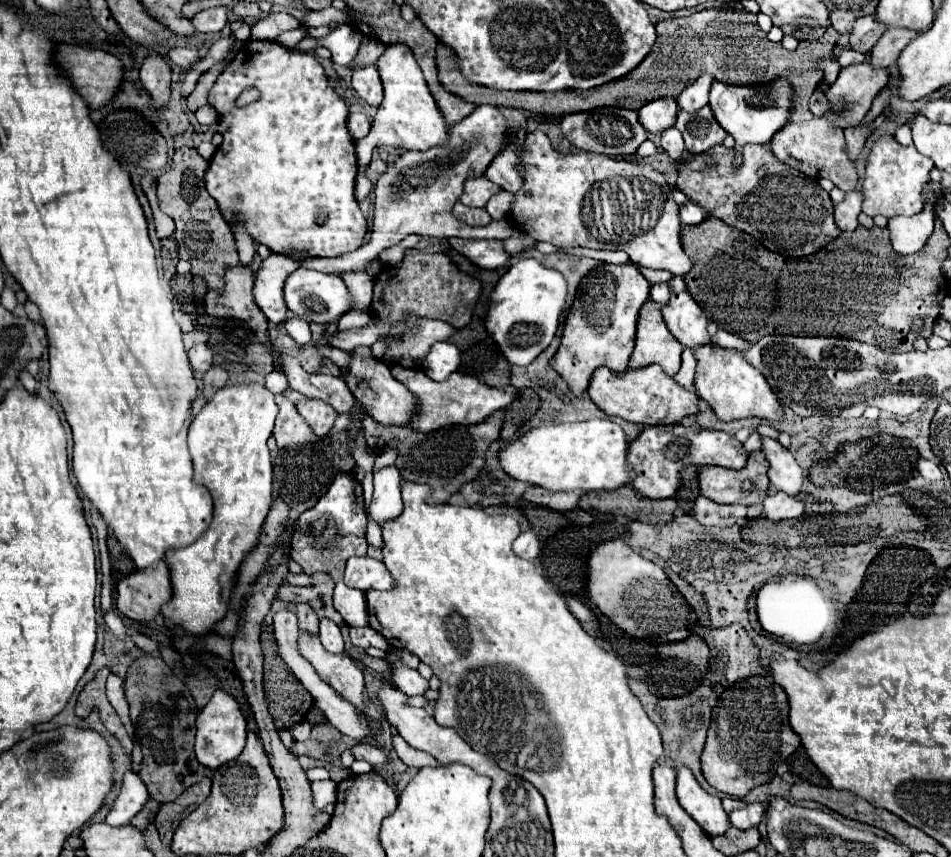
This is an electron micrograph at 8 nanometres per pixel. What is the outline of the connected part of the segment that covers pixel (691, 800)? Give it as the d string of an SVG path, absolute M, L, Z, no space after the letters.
M678 767L676 779L676 795L684 811L712 837L722 835L730 829L728 813L722 809L722 801L714 795L708 795L698 781L694 779L688 767Z

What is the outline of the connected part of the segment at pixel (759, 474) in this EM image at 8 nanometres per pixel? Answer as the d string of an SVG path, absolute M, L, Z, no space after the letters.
M762 451L750 453L744 469L724 469L724 467L702 467L698 471L700 493L716 503L740 503L756 505L764 501L764 491L768 489L768 461Z

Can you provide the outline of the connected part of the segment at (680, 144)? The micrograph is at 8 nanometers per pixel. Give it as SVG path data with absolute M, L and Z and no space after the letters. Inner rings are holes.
M670 127L670 129L666 129L662 133L660 145L670 155L670 159L674 159L674 161L682 159L682 155L684 155L684 139L682 139L680 131L676 131L676 127Z

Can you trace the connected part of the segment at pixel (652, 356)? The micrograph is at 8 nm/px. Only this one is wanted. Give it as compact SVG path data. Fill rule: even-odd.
M648 299L638 315L636 347L630 355L628 367L638 369L656 363L664 369L666 375L674 377L680 369L682 349L684 347L676 339L672 339L672 333L662 319L660 307L652 299Z

